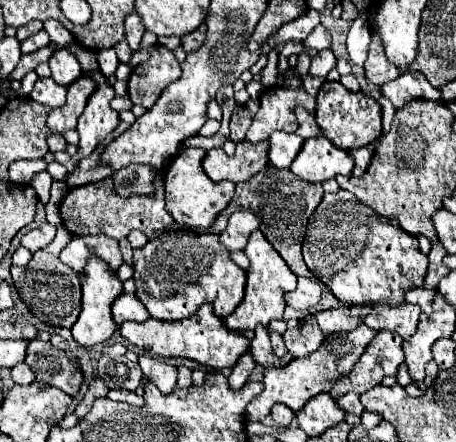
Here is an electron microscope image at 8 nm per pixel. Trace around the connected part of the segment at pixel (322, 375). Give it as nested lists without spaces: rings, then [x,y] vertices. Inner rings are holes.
[[[361,324],[357,330],[353,332],[339,332],[339,334],[329,334],[325,338],[325,344],[315,350],[313,354],[305,356],[305,358],[295,358],[291,360],[287,366],[283,368],[267,368],[265,370],[265,390],[249,402],[247,410],[245,410],[245,418],[247,422],[259,422],[263,420],[269,410],[273,408],[273,404],[285,404],[289,406],[293,412],[299,412],[313,396],[321,394],[321,392],[329,392],[331,386],[345,374],[349,374],[349,370],[357,364],[357,360],[361,358],[361,354],[365,352],[367,344],[377,336],[377,330]]]

